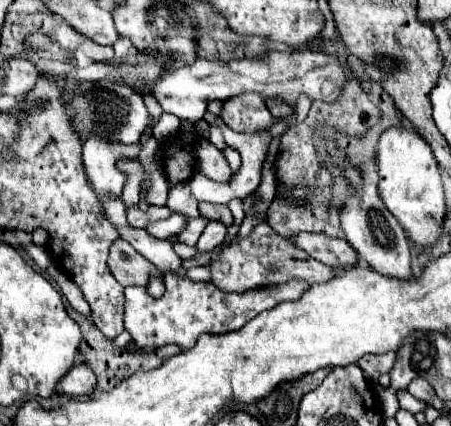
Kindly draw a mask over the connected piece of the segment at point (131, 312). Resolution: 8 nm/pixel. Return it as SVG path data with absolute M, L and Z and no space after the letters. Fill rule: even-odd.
M169 272L165 276L165 294L161 298L151 298L151 294L141 286L125 288L125 328L141 348L177 344L187 350L195 346L201 334L227 334L243 328L263 310L271 310L285 300L297 300L297 296L301 298L309 288L309 282L285 282L285 286L261 286L261 290L249 290L245 294L227 294L211 282L193 282Z

